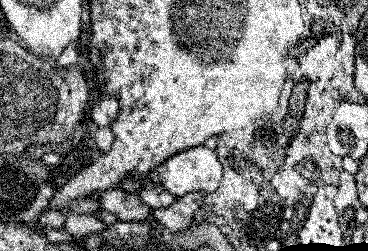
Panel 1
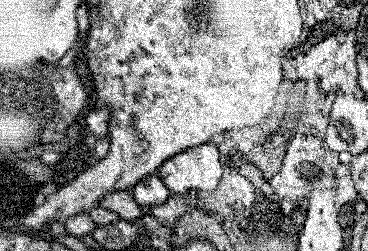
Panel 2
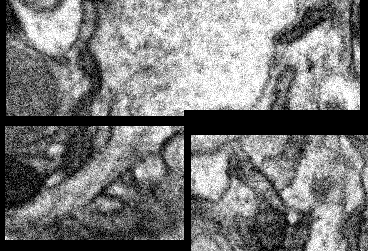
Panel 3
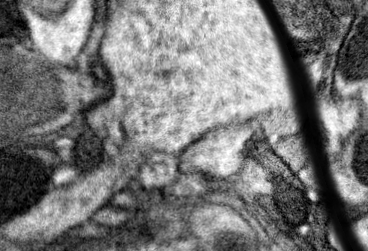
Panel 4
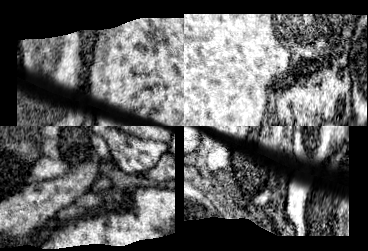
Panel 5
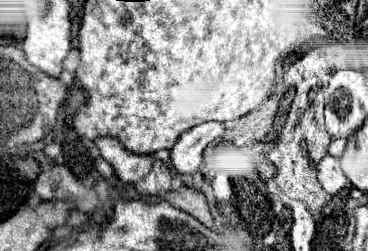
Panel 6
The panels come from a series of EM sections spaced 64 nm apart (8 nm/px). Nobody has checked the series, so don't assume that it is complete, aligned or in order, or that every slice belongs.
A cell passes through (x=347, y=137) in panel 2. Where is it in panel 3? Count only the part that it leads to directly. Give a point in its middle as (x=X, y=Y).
(x=342, y=103)

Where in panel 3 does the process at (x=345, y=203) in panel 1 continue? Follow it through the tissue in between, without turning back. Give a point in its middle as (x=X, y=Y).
(x=355, y=198)

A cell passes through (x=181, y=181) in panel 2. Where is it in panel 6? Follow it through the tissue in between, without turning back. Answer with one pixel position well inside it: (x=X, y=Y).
(x=187, y=153)

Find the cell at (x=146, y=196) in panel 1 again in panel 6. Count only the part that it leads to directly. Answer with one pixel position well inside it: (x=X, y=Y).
(x=128, y=167)

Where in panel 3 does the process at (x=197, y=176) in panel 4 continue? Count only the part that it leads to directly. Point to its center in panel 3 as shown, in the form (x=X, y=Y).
(x=176, y=187)

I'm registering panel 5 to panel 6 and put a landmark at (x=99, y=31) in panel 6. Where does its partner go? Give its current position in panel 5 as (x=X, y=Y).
(x=109, y=64)

